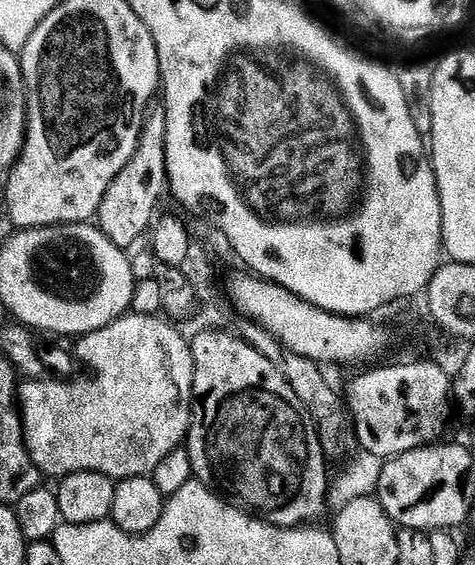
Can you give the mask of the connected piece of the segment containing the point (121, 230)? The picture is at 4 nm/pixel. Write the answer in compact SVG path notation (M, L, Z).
M151 104L142 121L142 135L138 141L138 151L132 156L132 160L128 160L120 176L112 180L98 209L96 225L104 232L104 236L108 236L108 240L112 240L112 244L131 248L130 246L136 245L141 238L143 241L150 227L154 225L156 215L159 213L158 201L161 200L162 193L165 195L168 190L166 181L167 136L165 105Z

